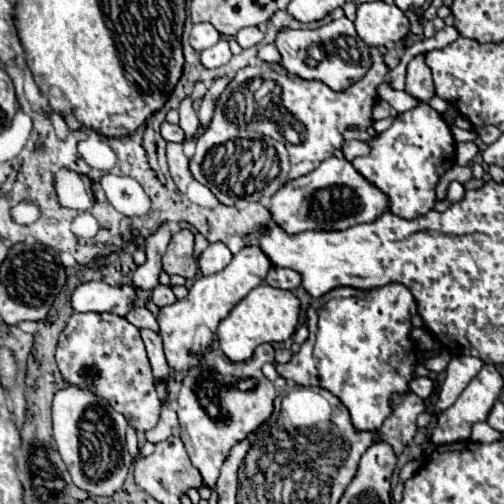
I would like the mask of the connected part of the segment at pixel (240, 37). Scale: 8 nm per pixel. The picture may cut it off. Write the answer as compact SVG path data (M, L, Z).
M245 27L245 29L241 29L241 31L235 35L237 43L239 43L243 49L249 49L249 47L261 43L263 37L265 37L265 35L263 35L257 27Z

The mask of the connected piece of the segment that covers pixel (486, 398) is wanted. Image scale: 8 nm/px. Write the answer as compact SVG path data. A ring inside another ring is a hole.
M483 365L479 375L473 377L471 383L465 387L465 391L459 395L455 405L437 415L437 425L431 433L431 441L435 445L445 445L445 443L457 443L457 441L469 439L473 423L487 419L487 415L489 415L493 403L497 401L501 389L503 389L503 377L497 373L497 369L493 365Z

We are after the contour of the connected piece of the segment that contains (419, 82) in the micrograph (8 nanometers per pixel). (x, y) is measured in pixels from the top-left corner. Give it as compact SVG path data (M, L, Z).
M417 55L407 65L407 83L405 93L409 93L413 99L429 103L431 97L435 97L435 83L431 79L431 71L423 61L423 55Z

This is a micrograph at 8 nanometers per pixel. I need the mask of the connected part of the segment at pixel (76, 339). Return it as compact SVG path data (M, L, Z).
M111 313L71 315L67 327L59 335L55 359L67 383L85 387L91 393L107 399L113 409L123 413L137 431L145 433L157 425L161 413L161 399L153 383L151 365L139 329L127 319L119 319L119 315Z

